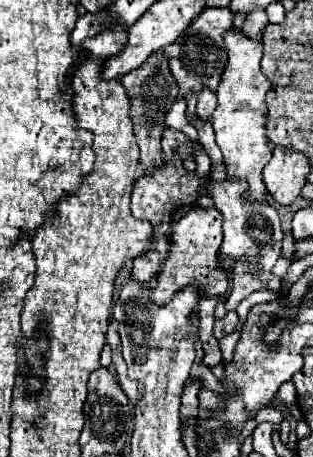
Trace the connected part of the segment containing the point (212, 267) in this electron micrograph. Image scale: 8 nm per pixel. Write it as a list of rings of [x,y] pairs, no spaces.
[[[195,205],[187,215],[183,215],[177,221],[171,235],[169,259],[163,263],[159,277],[151,283],[155,303],[167,303],[173,297],[173,293],[189,285],[191,281],[197,281],[199,285],[205,287],[205,293],[201,297],[217,297],[217,295],[223,297],[227,293],[229,277],[223,265],[219,263],[221,261],[219,245],[223,239],[221,223],[223,223],[221,213],[215,207],[203,207],[203,205]]]

